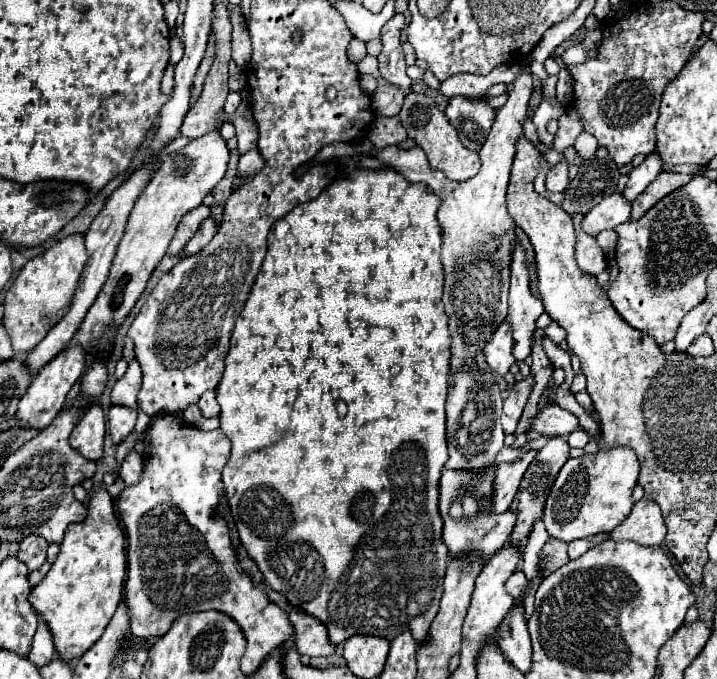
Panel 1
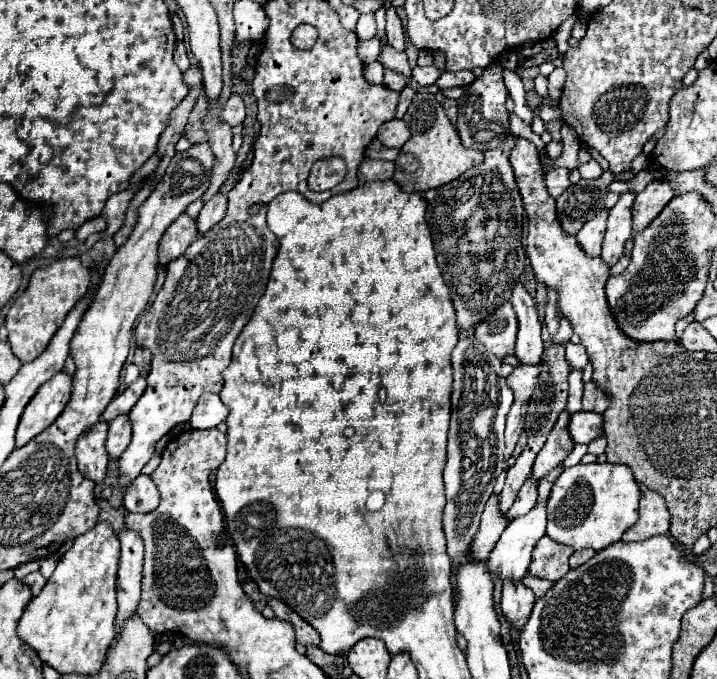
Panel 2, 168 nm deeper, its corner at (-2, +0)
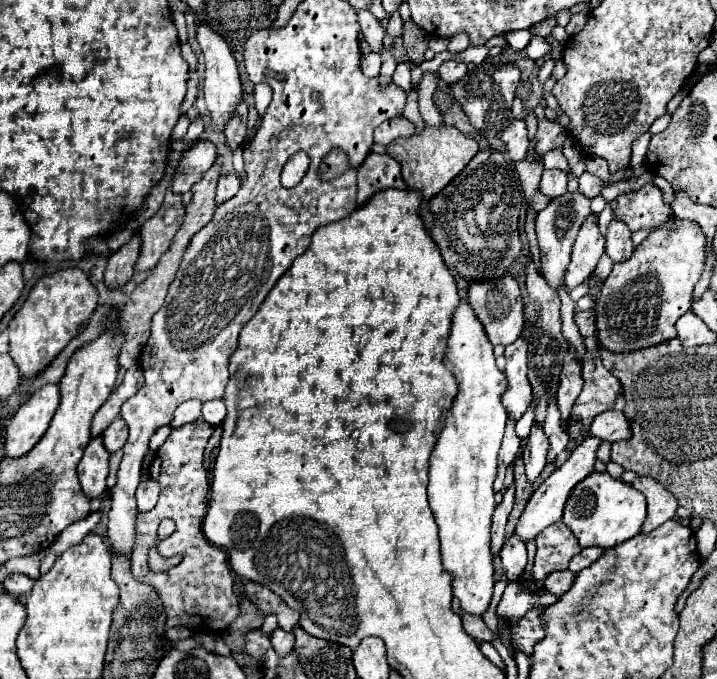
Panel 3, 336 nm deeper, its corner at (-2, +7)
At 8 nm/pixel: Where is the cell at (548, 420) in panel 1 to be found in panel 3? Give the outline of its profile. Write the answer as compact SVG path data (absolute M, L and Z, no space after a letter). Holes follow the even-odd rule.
M608 410L594 418L590 426L590 434L606 442L620 442L620 440L628 440L632 436L632 430L628 418L620 410Z

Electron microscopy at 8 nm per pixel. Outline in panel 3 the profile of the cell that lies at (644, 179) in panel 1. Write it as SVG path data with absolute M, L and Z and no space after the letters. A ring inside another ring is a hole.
M612 220L608 226L608 234L606 234L606 252L614 262L624 262L632 256L634 252L634 244L632 244L632 232L628 226L624 226L622 222Z

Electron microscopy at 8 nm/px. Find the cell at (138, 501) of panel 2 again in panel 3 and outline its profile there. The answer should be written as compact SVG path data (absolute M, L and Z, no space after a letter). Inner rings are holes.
M150 478L142 480L136 490L138 512L150 512L158 502L158 494L160 494L160 486L156 486L156 482L152 482Z

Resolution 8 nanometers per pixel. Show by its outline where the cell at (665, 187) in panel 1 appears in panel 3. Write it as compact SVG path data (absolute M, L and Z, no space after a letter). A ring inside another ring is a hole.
M646 184L638 192L620 194L610 204L614 220L628 224L632 232L644 226L660 226L672 216L672 208L662 202L662 192L654 184Z

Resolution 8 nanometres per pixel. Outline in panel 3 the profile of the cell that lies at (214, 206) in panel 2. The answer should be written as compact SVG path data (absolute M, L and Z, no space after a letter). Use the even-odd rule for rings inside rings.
M220 174L216 202L230 200L238 190L240 190L240 178L238 178L238 174Z

